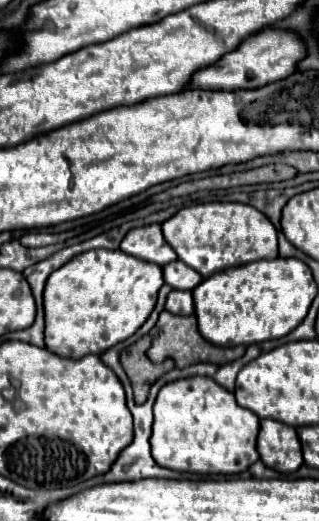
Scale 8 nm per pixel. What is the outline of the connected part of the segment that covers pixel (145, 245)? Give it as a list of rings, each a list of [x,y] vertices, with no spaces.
[[[156,223],[130,229],[122,239],[120,249],[132,257],[138,257],[142,261],[150,261],[156,265],[166,265],[178,259],[174,255],[174,249],[166,243],[160,225]]]

